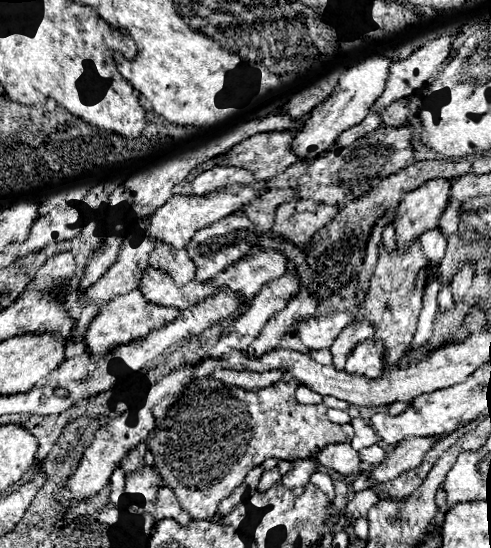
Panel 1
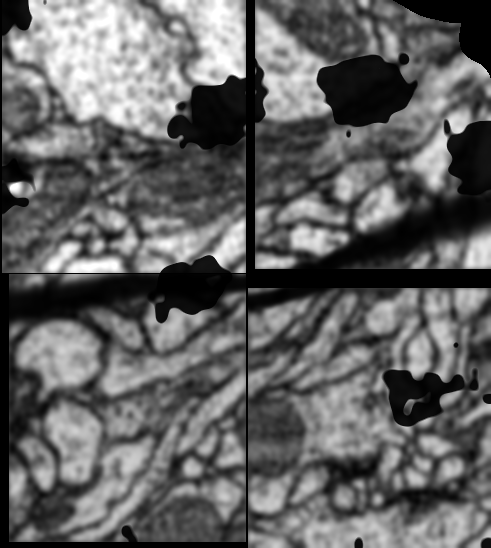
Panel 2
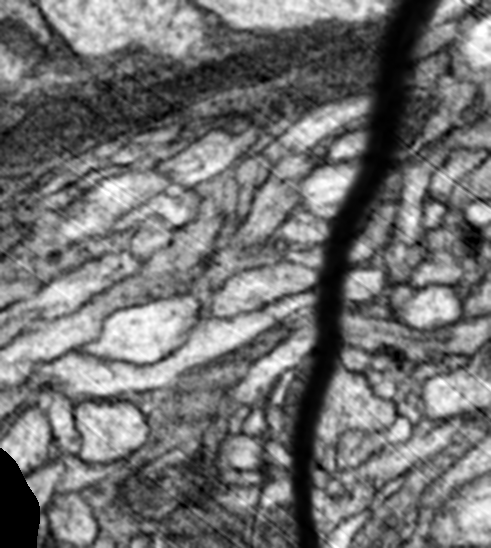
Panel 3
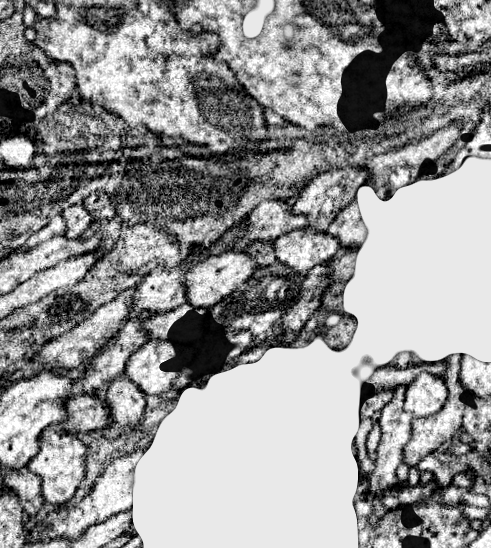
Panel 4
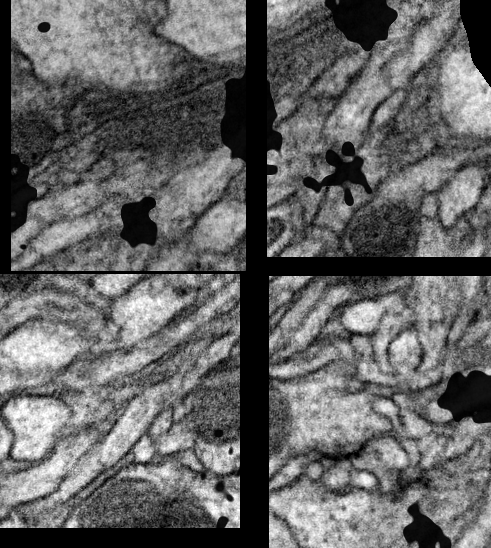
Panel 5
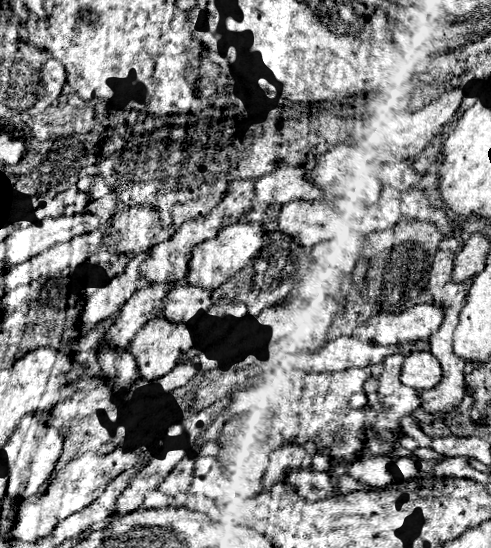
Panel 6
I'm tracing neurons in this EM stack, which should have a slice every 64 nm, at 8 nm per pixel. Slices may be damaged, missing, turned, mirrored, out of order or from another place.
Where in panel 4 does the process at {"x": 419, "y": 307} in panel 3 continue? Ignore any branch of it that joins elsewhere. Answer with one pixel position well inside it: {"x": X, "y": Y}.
{"x": 427, "y": 394}

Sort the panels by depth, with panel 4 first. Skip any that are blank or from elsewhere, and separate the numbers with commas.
4, 6, 2, 5, 1, 3

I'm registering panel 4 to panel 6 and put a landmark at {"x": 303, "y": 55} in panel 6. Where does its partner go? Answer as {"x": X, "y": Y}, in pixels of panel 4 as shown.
{"x": 309, "y": 68}

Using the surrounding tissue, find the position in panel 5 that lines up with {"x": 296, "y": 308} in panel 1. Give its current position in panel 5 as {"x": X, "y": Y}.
{"x": 339, "y": 295}

